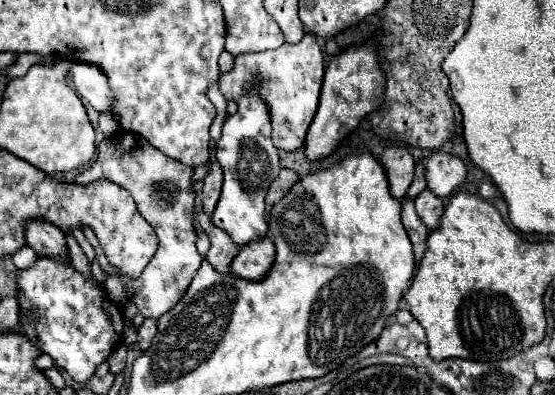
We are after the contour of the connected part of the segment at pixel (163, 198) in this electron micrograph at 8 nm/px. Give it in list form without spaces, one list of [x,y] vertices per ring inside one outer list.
[[[123,134],[105,138],[99,144],[97,160],[87,170],[75,176],[77,184],[89,184],[93,180],[105,178],[123,186],[135,200],[141,216],[153,226],[159,238],[159,248],[141,278],[129,280],[123,278],[129,300],[139,308],[145,318],[159,318],[171,310],[177,300],[185,294],[189,282],[197,274],[203,258],[197,252],[197,232],[193,226],[195,216],[195,190],[193,190],[193,170],[177,160],[169,160],[161,150],[153,148],[149,142],[135,138],[133,148],[123,148]]]

